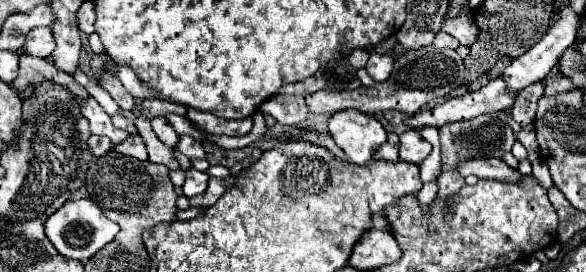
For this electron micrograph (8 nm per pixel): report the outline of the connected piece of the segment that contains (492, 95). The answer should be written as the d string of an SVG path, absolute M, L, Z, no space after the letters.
M502 77L492 79L490 83L482 85L478 91L464 93L460 97L448 99L434 109L424 109L406 119L406 125L410 129L422 129L422 127L442 127L446 123L466 121L474 119L476 115L494 113L500 109L510 109L518 93L508 91Z

